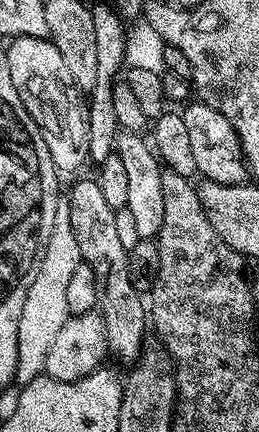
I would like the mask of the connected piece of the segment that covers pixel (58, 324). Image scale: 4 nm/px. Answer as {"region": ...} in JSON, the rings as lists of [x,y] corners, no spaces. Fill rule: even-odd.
{"region":[[[58,203],[55,210],[55,226],[51,226],[51,238],[47,238],[47,246],[43,250],[43,258],[39,262],[39,270],[31,282],[31,290],[23,302],[23,314],[19,318],[19,354],[17,355],[16,383],[24,386],[42,375],[47,362],[47,350],[51,350],[51,341],[69,320],[67,310],[67,286],[71,282],[71,274],[75,274],[75,266],[83,263],[79,254],[79,246],[75,243],[75,233],[71,230],[71,214],[68,203]]]}

